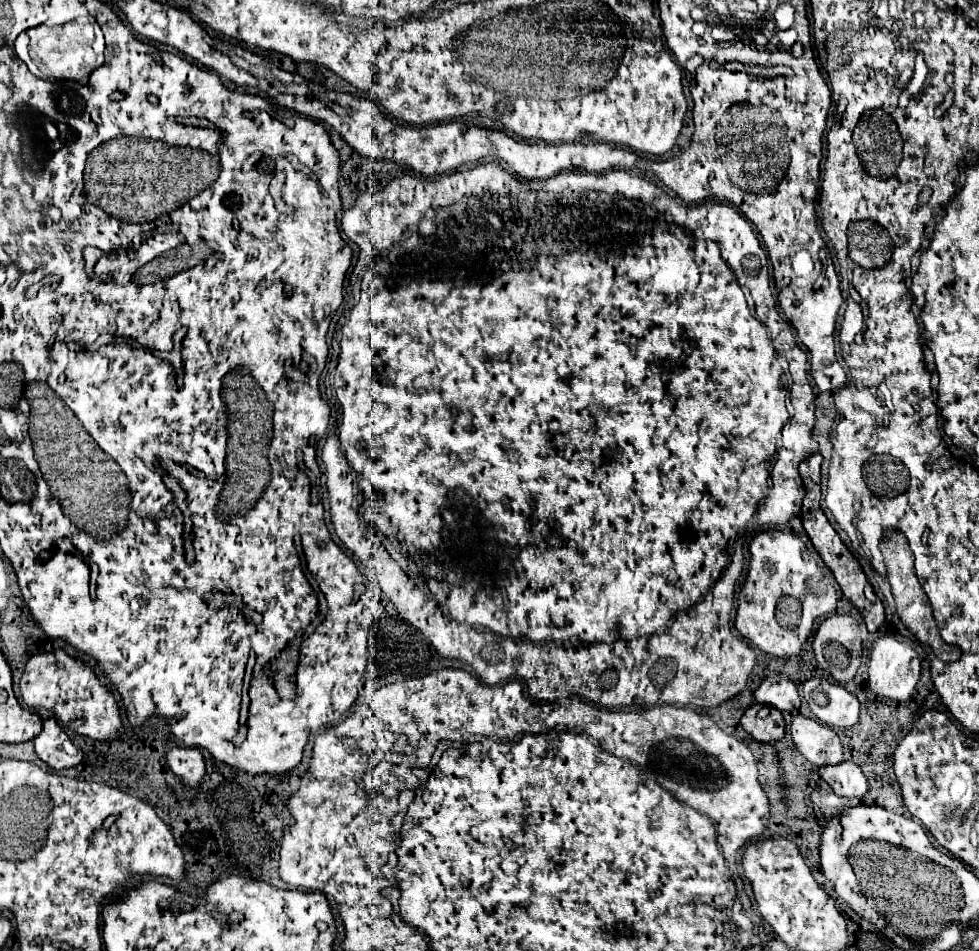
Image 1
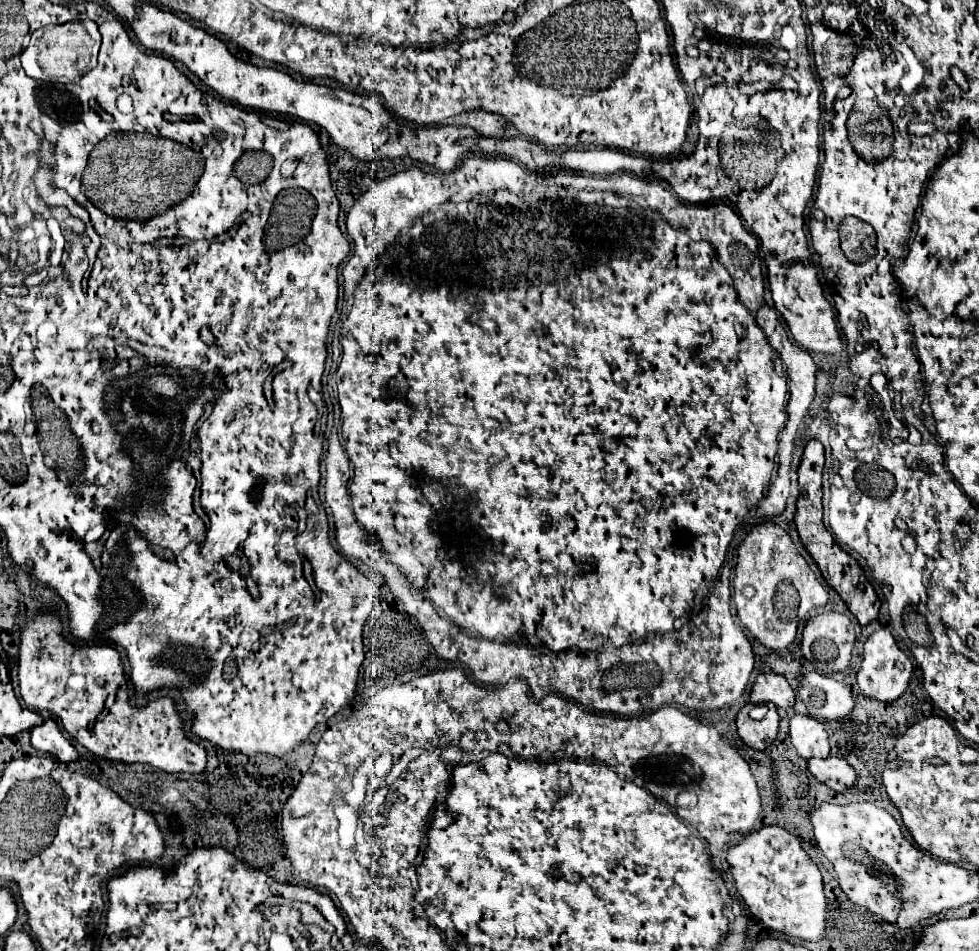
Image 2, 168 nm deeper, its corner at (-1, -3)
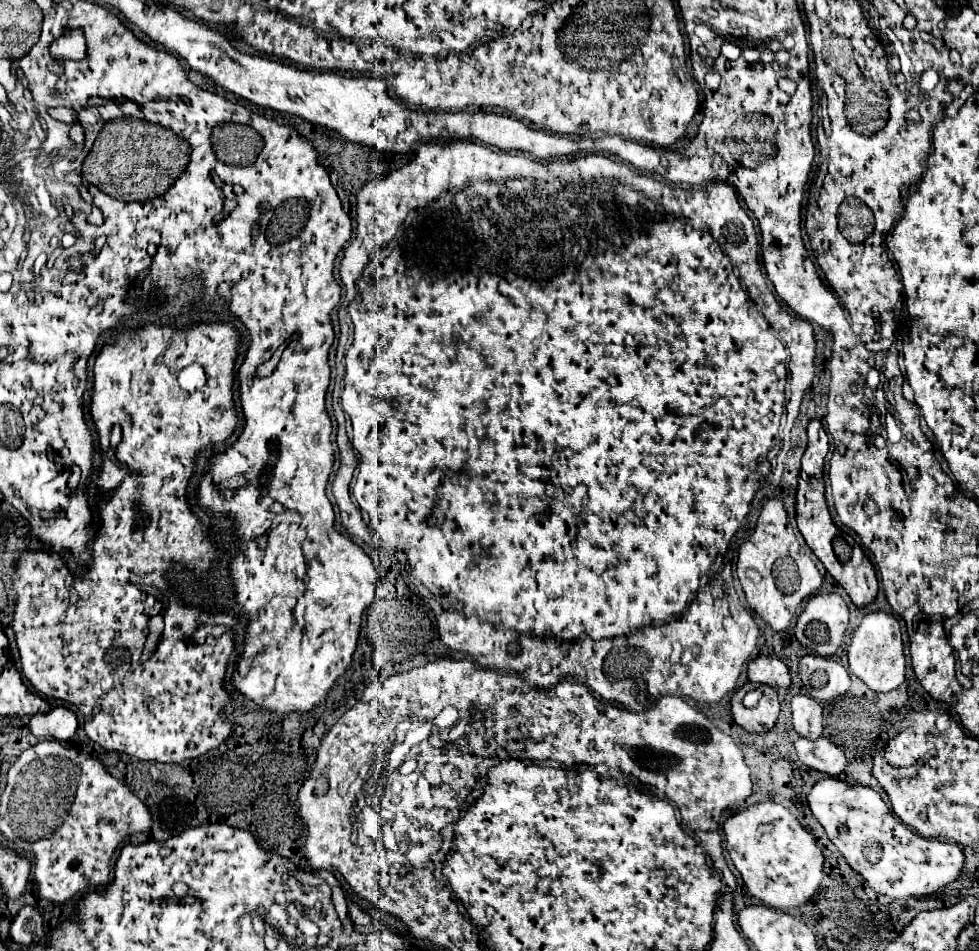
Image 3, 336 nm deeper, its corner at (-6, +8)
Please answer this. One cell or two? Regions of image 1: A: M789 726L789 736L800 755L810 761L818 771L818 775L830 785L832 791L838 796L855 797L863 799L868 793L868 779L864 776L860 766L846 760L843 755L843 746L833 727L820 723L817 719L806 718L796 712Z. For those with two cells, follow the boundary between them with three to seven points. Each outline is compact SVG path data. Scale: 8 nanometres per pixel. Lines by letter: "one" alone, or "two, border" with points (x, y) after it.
A: two, border (844, 758), (840, 763), (821, 765), (816, 768)

